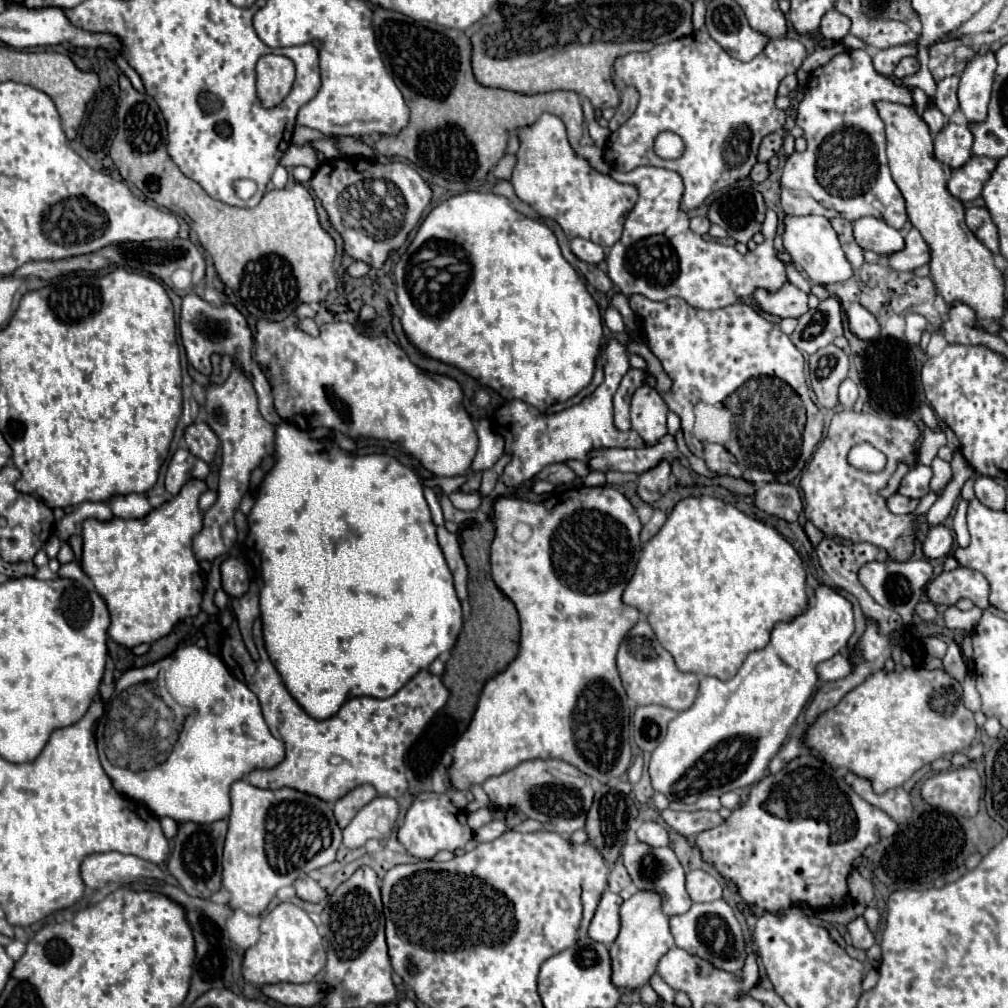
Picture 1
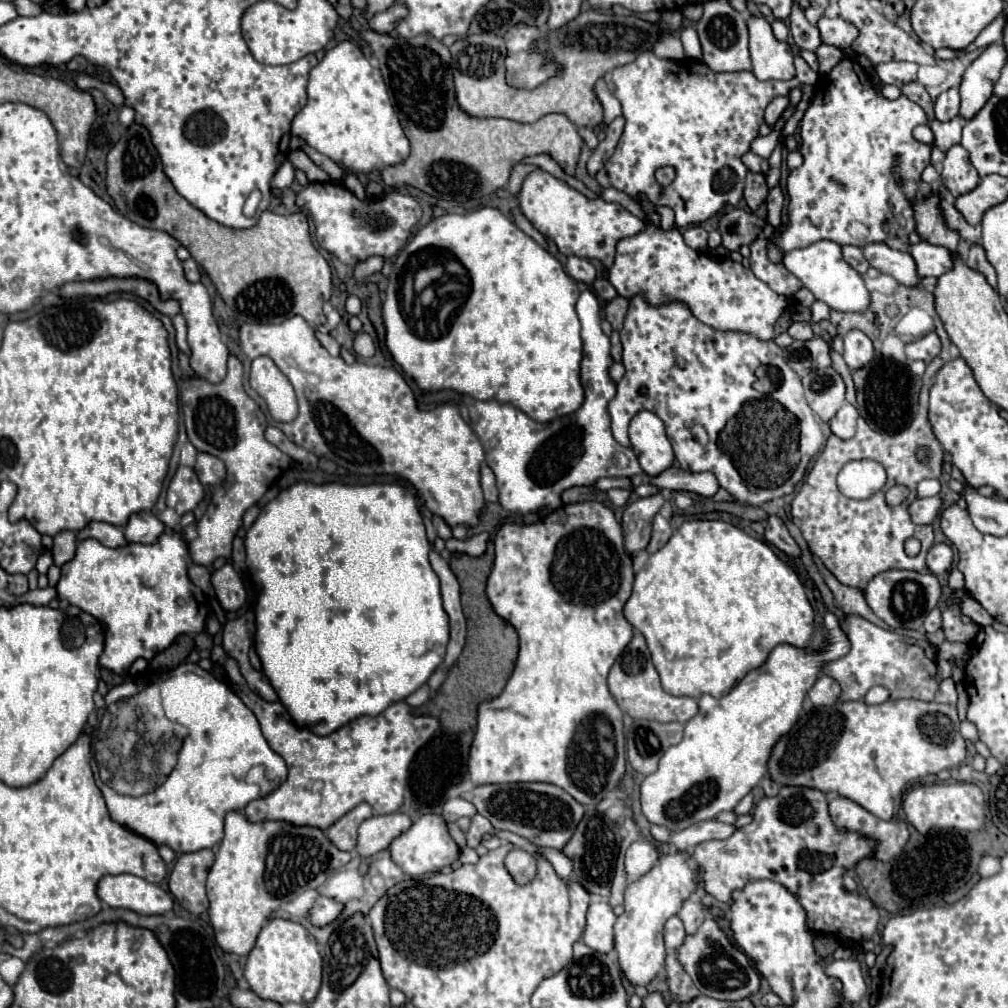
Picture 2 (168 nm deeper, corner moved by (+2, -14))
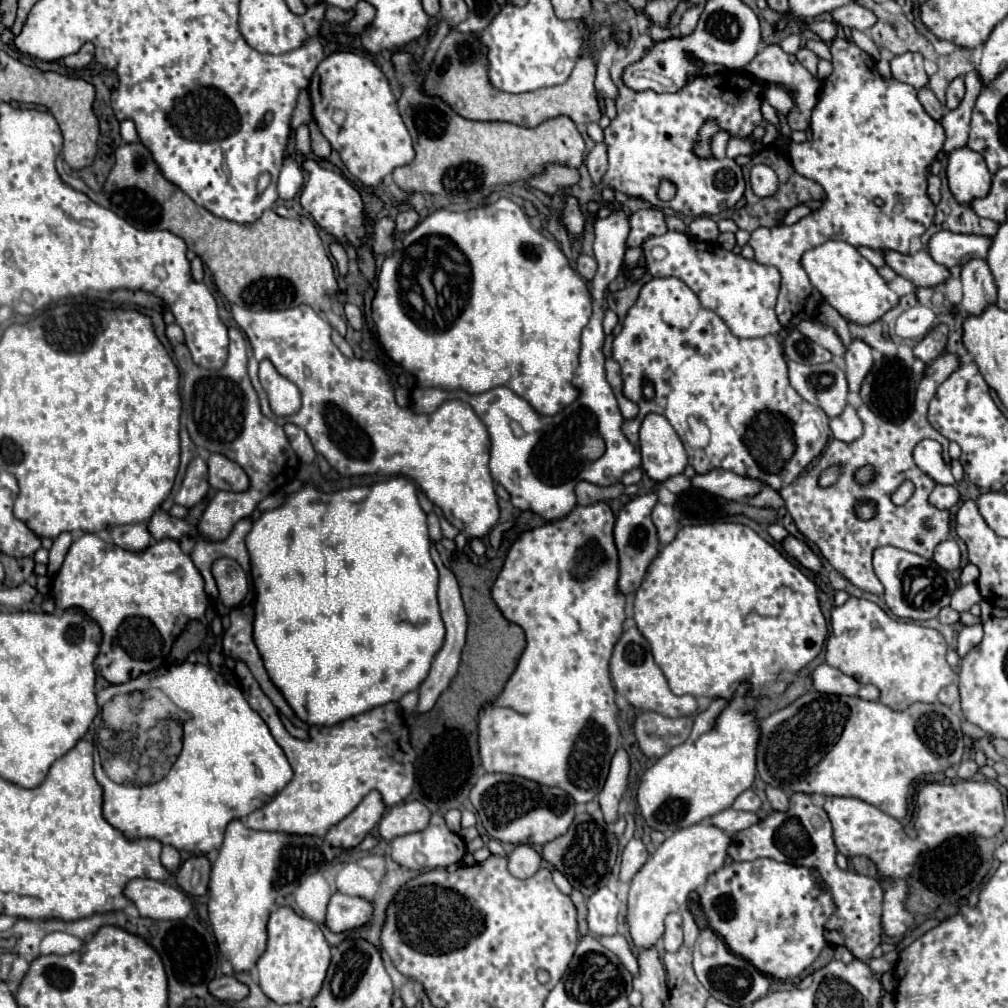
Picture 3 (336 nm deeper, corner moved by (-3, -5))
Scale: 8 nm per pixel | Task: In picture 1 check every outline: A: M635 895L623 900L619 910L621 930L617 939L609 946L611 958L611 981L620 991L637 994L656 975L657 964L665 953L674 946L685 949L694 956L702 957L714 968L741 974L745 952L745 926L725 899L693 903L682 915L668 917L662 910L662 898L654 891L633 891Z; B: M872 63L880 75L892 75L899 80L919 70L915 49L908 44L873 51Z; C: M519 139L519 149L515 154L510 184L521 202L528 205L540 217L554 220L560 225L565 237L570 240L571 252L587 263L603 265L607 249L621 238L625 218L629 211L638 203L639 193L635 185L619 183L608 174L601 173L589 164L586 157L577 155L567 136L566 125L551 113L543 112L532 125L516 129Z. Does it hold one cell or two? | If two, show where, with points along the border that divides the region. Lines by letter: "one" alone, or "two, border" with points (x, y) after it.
A: two, border (669, 918), (669, 930), (675, 945)
B: two, border (914, 55), (905, 56), (895, 66), (892, 74)
C: two, border (569, 239), (574, 236), (580, 236), (592, 240), (606, 249)

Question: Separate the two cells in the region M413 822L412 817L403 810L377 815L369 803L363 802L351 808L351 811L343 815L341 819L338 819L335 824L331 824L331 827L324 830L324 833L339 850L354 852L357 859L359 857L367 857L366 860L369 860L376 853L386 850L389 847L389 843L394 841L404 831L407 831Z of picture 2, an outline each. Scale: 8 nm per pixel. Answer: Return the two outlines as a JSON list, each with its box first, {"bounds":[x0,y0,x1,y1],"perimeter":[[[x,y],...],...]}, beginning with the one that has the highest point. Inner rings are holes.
[{"bounds":[324,802,374,852],"perimeter":[[[363,802],[351,808],[351,811],[338,819],[335,824],[331,824],[324,833],[339,850],[354,852],[360,824],[374,813],[369,803]]]},{"bounds":[355,810,413,860],"perimeter":[[[403,810],[385,815],[374,813],[359,826],[355,857],[367,857],[366,860],[369,860],[376,853],[386,850],[389,843],[407,831],[413,822],[412,817]]]}]

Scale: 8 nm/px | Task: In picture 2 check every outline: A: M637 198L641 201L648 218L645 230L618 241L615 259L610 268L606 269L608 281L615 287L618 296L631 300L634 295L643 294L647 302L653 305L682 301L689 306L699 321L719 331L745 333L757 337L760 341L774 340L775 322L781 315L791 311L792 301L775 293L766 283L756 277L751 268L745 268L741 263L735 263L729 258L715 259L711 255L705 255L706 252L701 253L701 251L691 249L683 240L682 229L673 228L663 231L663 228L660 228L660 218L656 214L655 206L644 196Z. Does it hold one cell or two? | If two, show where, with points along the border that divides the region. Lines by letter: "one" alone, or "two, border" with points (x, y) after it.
A: one

